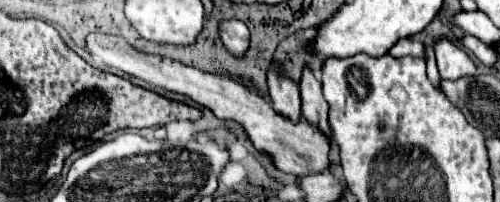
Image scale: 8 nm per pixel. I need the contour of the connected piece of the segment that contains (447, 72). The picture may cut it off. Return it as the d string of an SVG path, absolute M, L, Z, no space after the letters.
M440 36L434 42L434 50L436 50L438 70L442 78L454 80L454 78L476 74L476 64L470 58L470 54L462 46L456 46L452 40L448 40L446 36Z

